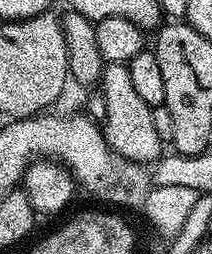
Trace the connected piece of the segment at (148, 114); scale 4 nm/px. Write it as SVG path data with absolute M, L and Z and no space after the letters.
M106 64L105 70L101 72L100 89L105 96L105 121L103 120L105 142L128 161L156 162L162 156L163 142L159 135L155 135L154 106L143 103L143 99L135 92L128 64Z

